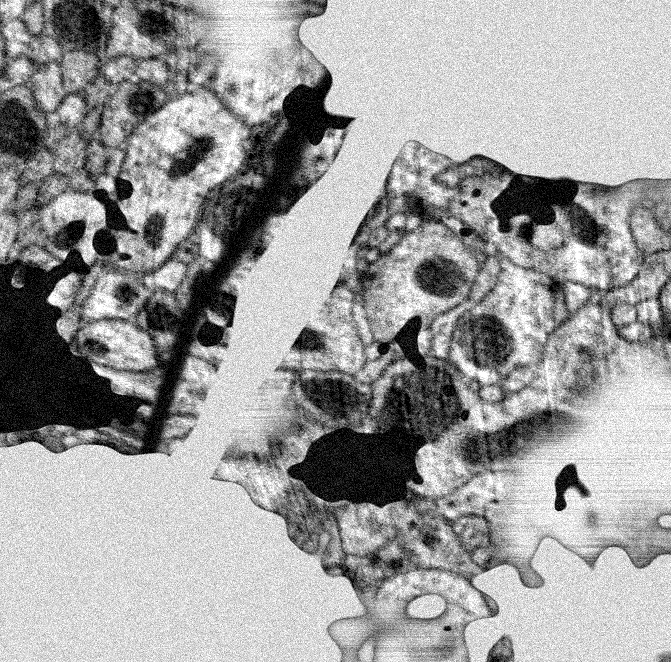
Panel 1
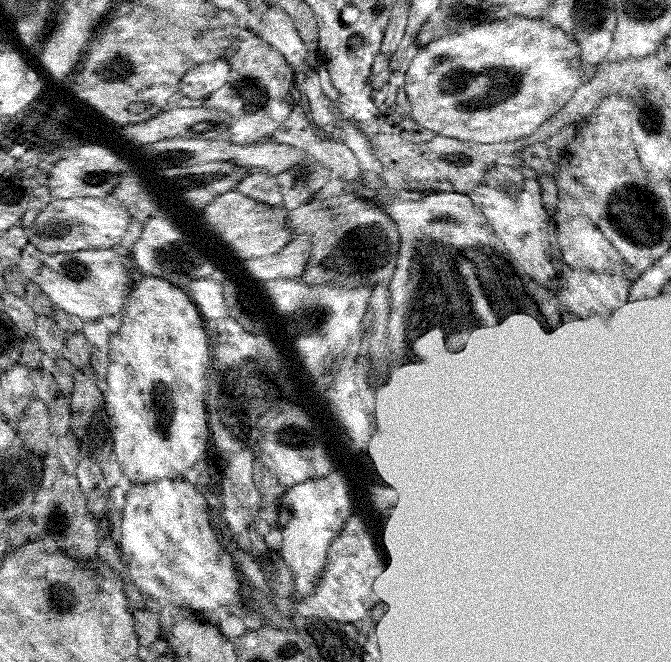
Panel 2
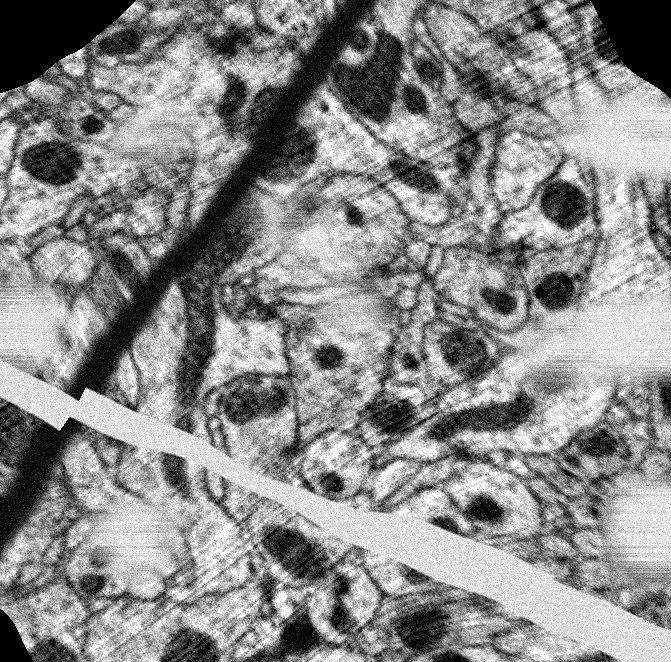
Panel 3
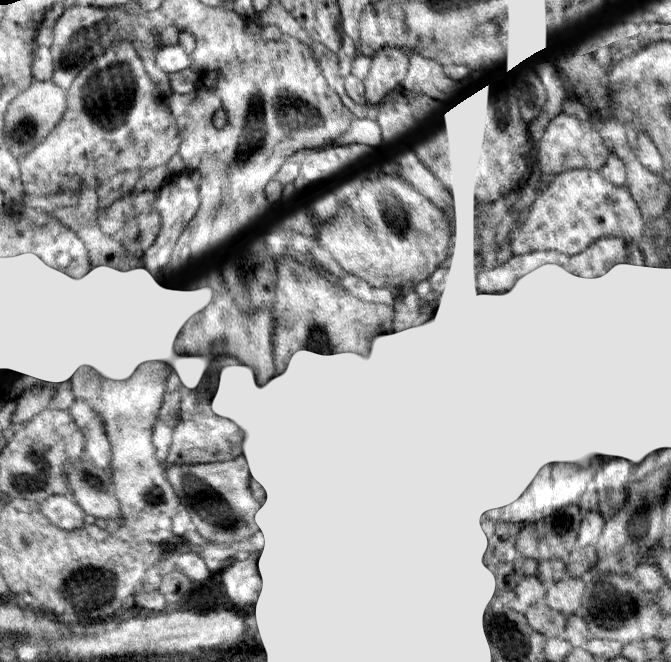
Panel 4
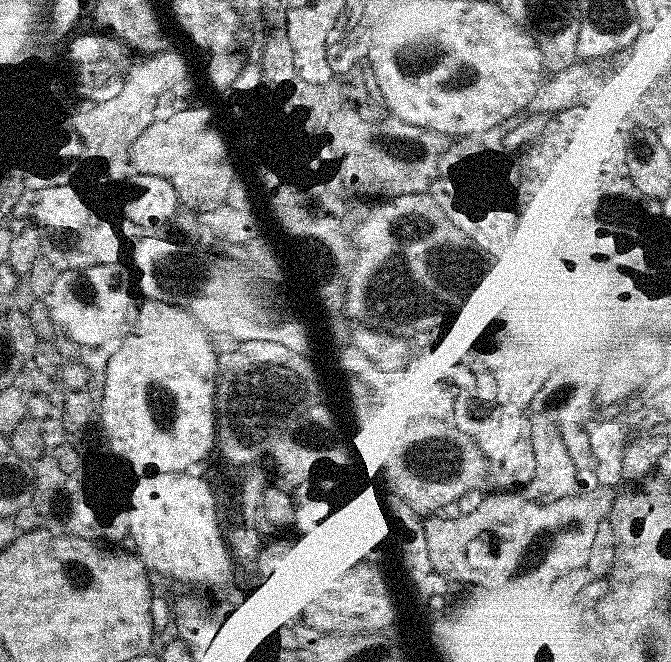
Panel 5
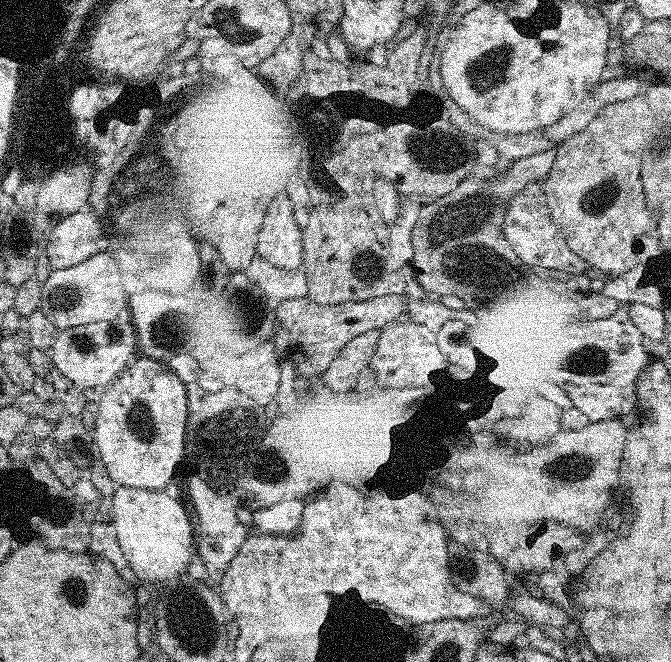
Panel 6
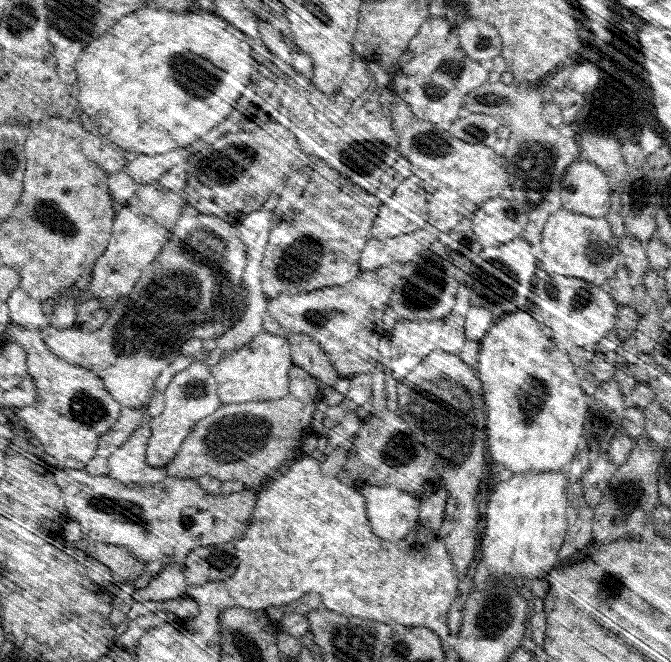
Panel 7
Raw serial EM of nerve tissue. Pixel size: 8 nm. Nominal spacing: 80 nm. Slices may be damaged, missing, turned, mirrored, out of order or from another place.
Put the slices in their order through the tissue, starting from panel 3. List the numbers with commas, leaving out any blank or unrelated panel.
3, 4, 1, 2, 5, 7, 6

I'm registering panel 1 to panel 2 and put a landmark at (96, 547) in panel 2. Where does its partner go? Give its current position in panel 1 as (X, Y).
(200, 35)

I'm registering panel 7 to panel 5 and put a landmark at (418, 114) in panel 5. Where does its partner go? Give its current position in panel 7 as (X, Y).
(194, 131)

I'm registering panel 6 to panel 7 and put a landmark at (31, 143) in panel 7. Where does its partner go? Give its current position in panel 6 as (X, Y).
(644, 107)

